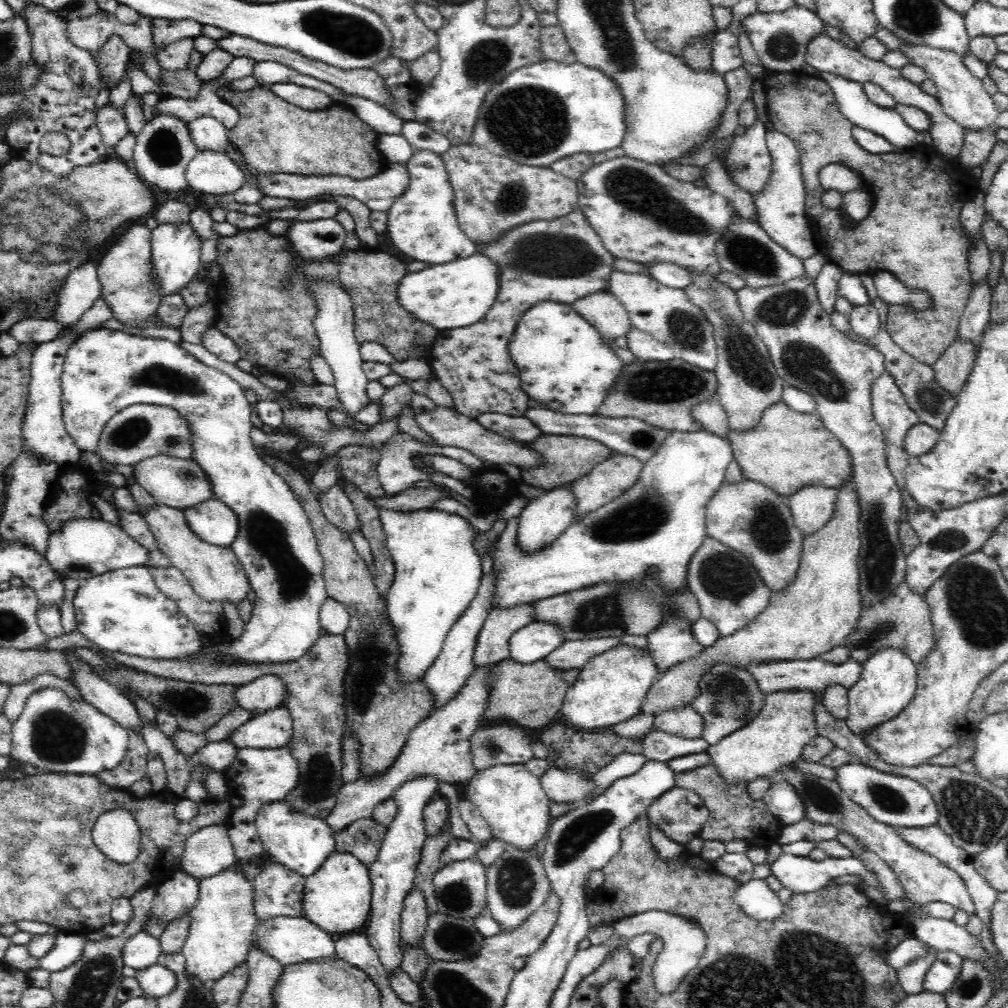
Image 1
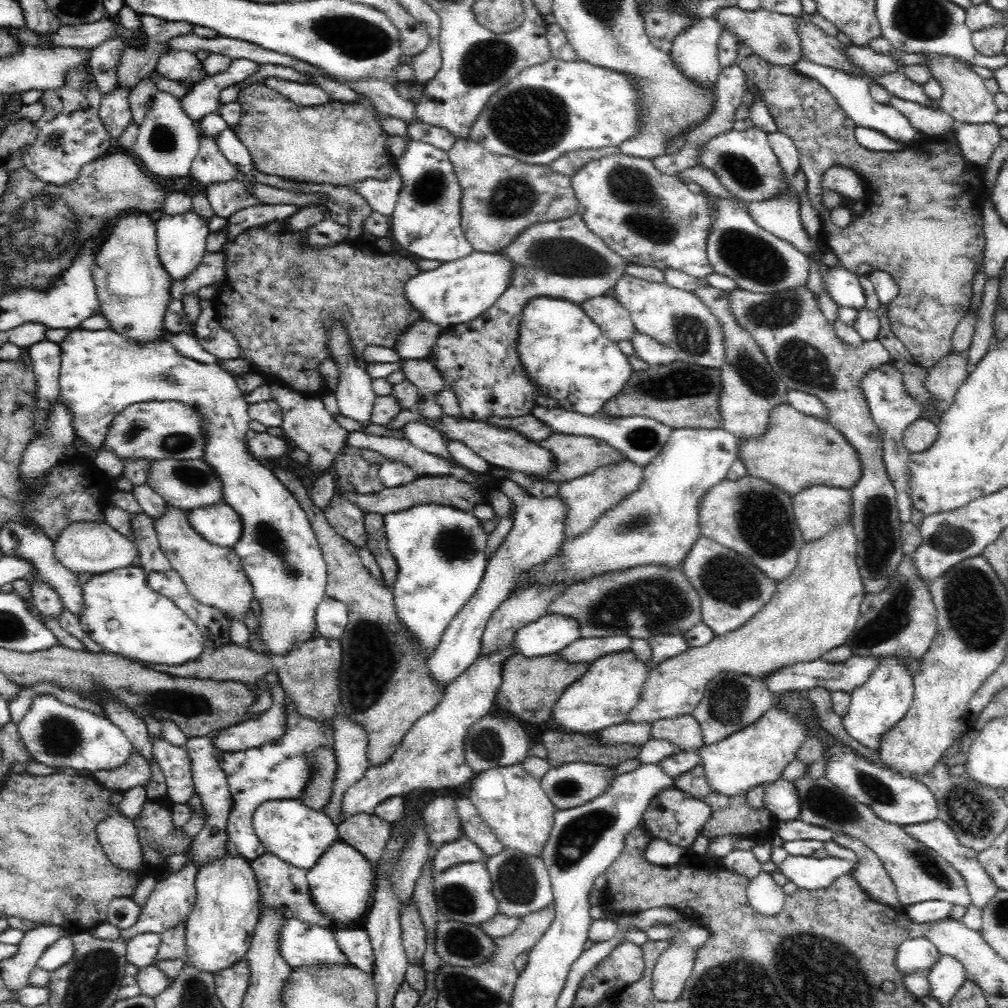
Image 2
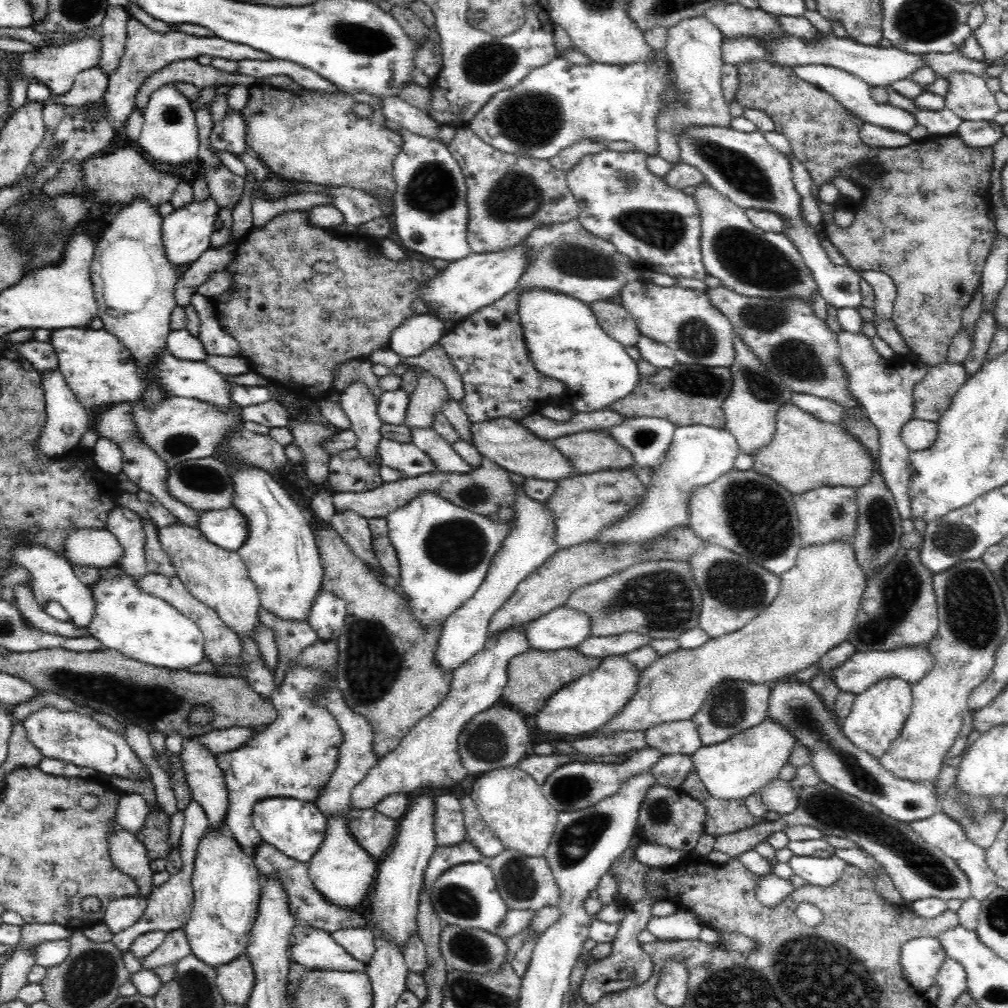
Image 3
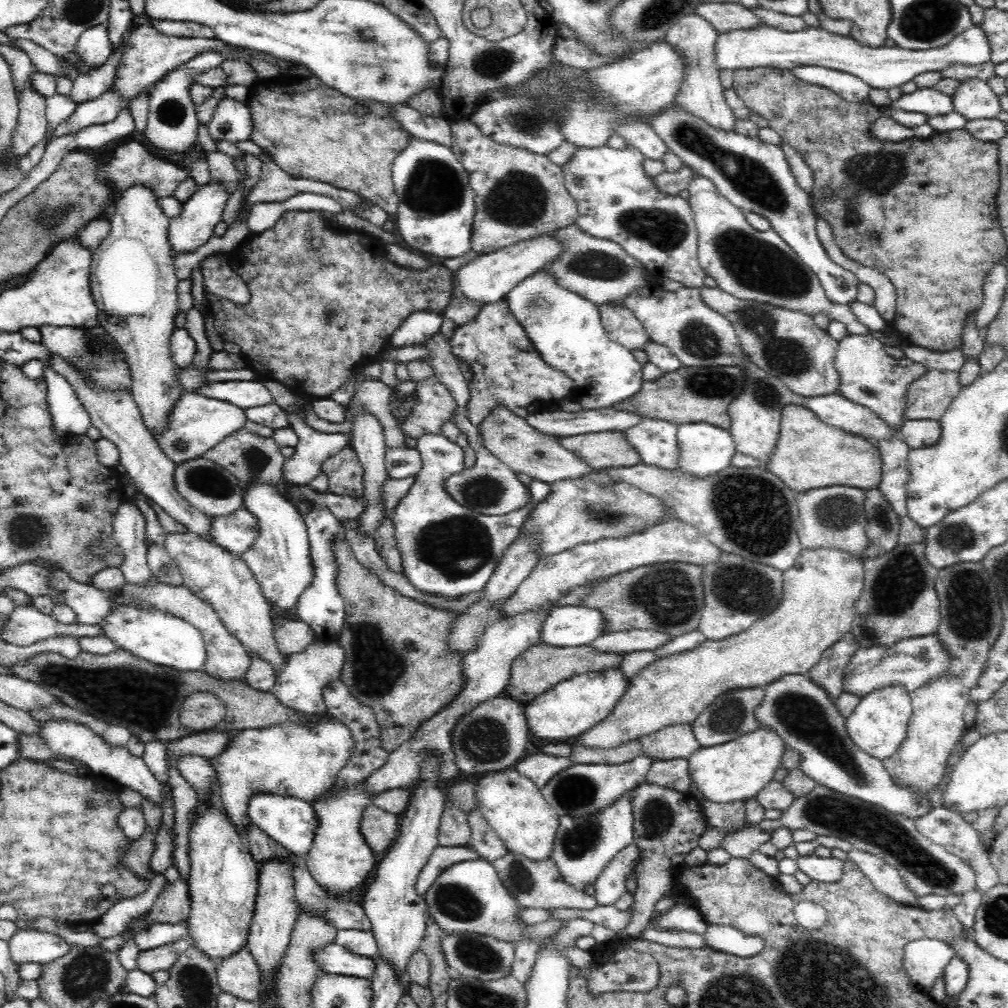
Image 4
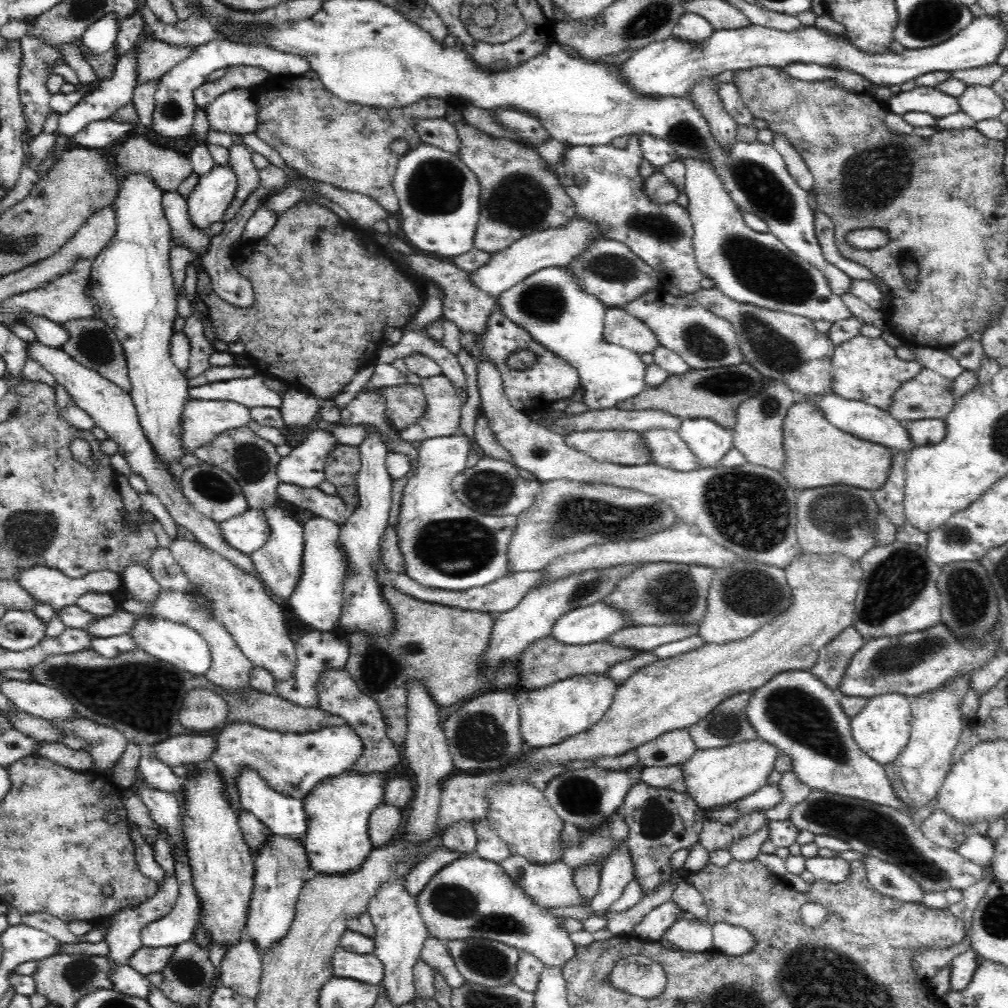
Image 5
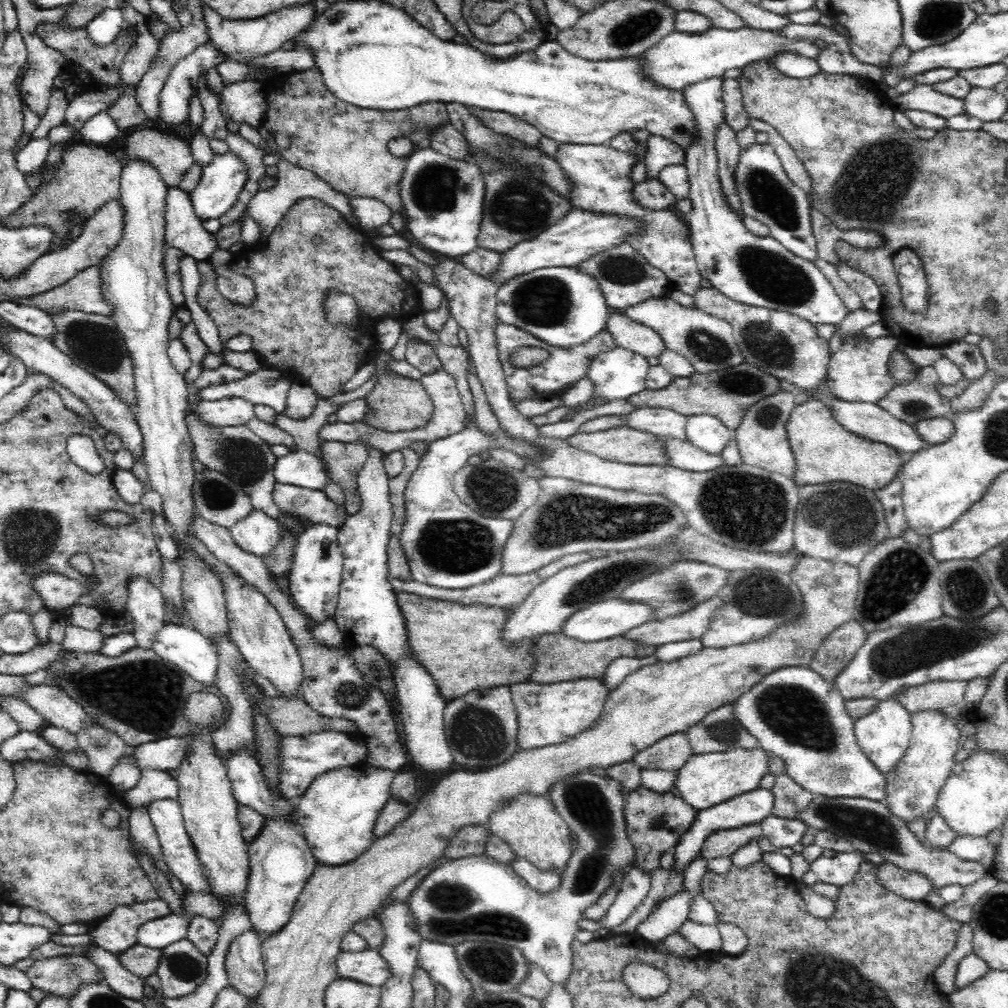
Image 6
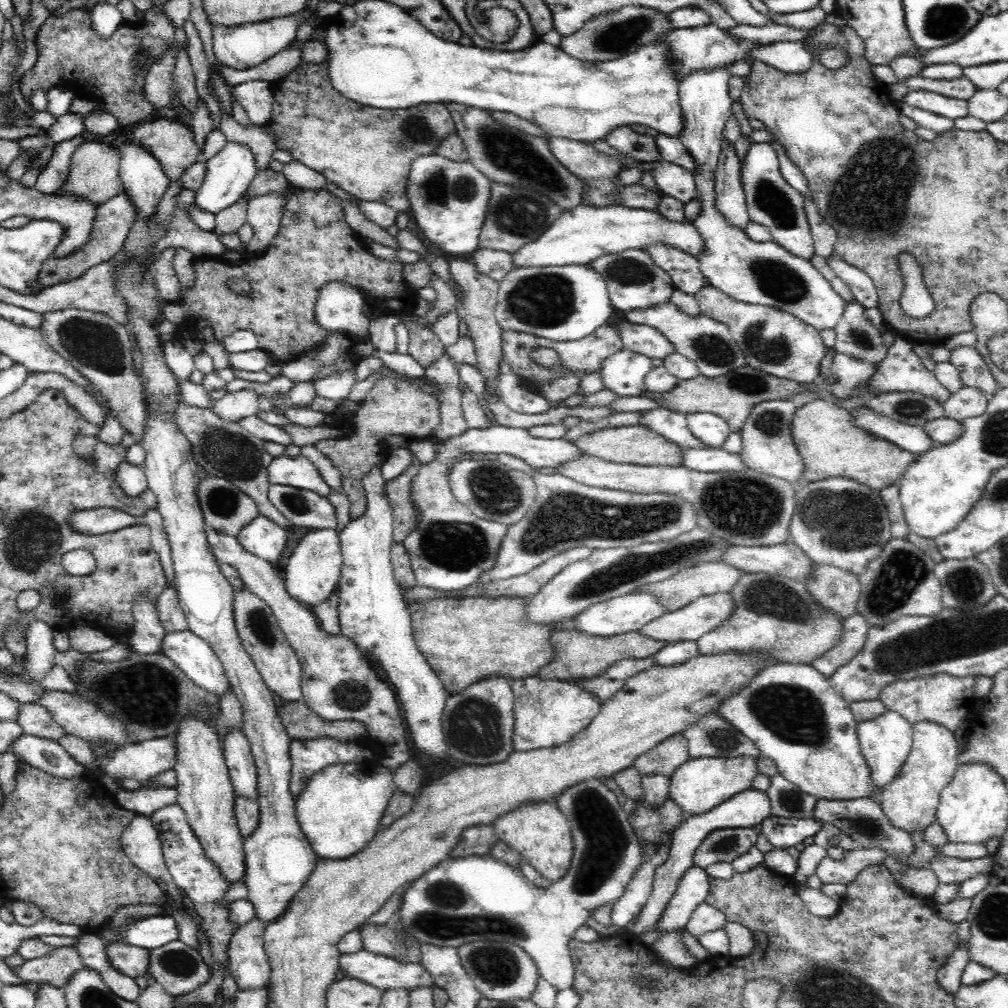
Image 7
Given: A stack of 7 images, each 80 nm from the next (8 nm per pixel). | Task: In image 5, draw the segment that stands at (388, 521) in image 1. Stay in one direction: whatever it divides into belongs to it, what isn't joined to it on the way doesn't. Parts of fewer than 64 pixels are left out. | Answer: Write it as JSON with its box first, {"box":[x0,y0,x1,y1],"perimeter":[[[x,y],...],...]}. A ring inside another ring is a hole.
{"box":[397,432,517,590],"perimeter":[[[463,432],[452,436],[430,437],[423,440],[418,451],[418,466],[403,490],[397,535],[407,575],[415,582],[439,590],[468,590],[494,582],[507,572],[506,550],[516,527],[517,516],[488,516],[468,508],[456,498],[451,487],[452,479],[466,468],[466,462],[474,450],[472,441]]]}

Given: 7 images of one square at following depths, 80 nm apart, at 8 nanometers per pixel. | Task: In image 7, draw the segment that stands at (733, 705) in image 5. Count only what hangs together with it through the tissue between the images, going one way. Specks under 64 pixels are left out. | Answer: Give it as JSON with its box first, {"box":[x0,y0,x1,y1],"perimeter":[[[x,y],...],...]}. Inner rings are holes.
{"box":[684,712,760,759],"perimeter":[[[714,712],[702,716],[684,733],[692,759],[696,757],[760,756],[758,748]]]}

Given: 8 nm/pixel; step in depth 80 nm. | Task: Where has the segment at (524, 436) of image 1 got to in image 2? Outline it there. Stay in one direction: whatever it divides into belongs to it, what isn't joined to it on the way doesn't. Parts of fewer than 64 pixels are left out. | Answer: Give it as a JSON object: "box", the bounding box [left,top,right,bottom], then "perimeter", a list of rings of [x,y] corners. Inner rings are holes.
{"box":[484,413,558,443],"perimeter":[[[532,413],[516,418],[492,416],[484,422],[494,424],[496,427],[513,428],[520,435],[538,443],[558,433],[554,432],[543,420],[538,420]]]}

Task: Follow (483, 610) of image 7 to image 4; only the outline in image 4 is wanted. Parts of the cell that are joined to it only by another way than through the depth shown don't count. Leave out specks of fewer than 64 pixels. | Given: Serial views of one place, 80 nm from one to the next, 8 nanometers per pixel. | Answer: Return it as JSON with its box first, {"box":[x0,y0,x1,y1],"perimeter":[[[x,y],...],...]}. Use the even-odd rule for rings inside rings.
{"box":[331,536,466,753],"perimeter":[[[340,536],[332,541],[331,550],[335,556],[338,574],[335,577],[338,590],[344,599],[345,625],[339,636],[339,643],[346,660],[343,661],[342,683],[350,689],[350,695],[362,706],[370,707],[378,721],[380,742],[390,753],[411,740],[416,728],[435,716],[459,696],[464,686],[462,662],[466,655],[456,655],[448,651],[447,638],[451,625],[455,623],[458,612],[434,608],[420,601],[402,596],[395,588],[380,582],[377,576],[369,571],[355,557],[351,545]]]}

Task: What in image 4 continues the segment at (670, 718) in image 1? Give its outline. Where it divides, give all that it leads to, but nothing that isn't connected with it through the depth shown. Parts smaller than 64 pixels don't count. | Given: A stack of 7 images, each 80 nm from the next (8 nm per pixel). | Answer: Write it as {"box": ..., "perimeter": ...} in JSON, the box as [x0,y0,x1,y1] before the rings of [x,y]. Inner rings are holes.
{"box":[638,724,700,762],"perimeter":[[[684,724],[660,729],[638,742],[641,744],[642,754],[649,756],[652,762],[687,759],[700,748],[693,729]]]}

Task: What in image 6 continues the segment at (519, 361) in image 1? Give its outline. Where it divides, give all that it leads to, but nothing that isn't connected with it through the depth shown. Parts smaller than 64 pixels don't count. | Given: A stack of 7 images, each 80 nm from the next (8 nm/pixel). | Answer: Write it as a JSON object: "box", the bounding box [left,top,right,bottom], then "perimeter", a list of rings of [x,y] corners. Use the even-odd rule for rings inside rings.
{"box":[495,267,650,402],"perimeter":[[[578,267],[537,268],[532,272],[526,272],[525,275],[514,276],[513,279],[498,286],[497,299],[498,307],[495,316],[498,322],[535,335],[551,347],[560,348],[560,346],[586,342],[606,327],[607,318],[610,317],[609,307],[602,289],[599,288],[599,282],[590,275],[584,274]],[[629,350],[593,358],[587,377],[594,383],[593,396],[608,402],[629,399],[646,389],[645,378],[650,368],[645,356]]]}

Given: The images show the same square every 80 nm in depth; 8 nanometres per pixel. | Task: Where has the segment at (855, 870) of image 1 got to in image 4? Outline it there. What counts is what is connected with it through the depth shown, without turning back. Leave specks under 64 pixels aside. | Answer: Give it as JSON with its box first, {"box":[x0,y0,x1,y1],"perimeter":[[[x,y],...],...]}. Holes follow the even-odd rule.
{"box":[797,854,845,883],"perimeter":[[[814,854],[798,857],[797,861],[799,869],[818,883],[838,882],[845,872],[844,861],[835,857],[824,858]]]}

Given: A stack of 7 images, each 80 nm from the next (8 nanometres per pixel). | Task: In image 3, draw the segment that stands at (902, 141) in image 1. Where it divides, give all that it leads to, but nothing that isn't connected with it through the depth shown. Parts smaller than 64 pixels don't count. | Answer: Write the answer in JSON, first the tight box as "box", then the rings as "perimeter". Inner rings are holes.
{"box":[793,65,917,132],"perimeter":[[[826,65],[795,66],[793,71],[800,80],[809,82],[829,92],[842,106],[845,106],[852,114],[859,116],[860,120],[868,124],[877,124],[898,132],[909,132],[917,125],[916,117],[911,112],[891,104],[878,104],[874,102],[870,94],[871,86],[849,72]]]}

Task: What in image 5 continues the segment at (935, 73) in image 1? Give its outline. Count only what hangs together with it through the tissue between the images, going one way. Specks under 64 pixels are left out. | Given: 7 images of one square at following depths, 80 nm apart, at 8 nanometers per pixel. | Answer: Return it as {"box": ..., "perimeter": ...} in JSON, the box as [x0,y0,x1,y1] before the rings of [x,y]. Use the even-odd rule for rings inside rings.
{"box":[958,85,1006,122],"perimeter":[[[970,85],[965,88],[962,96],[958,98],[959,107],[962,112],[965,112],[970,118],[973,118],[976,122],[981,120],[998,119],[1000,113],[1006,110],[1005,102],[996,91],[988,85]]]}

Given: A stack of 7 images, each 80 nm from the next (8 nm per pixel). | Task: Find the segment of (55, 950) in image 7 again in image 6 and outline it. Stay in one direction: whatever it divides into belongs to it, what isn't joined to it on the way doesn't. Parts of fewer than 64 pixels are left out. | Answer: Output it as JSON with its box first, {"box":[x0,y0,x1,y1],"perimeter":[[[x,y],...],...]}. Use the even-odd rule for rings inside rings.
{"box":[24,954,104,999],"perimeter":[[[60,954],[33,961],[24,970],[34,988],[68,999],[82,982],[104,982],[96,965],[83,954]]]}

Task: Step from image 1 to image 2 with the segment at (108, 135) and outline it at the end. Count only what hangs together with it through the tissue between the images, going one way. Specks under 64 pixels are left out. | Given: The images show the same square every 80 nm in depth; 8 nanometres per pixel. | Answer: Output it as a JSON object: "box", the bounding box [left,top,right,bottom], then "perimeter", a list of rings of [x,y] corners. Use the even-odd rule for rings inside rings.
{"box":[99,82,132,138],"perimeter":[[[116,82],[116,86],[110,92],[101,94],[99,117],[102,119],[103,127],[112,138],[119,138],[132,120],[130,91],[131,88],[123,88]]]}

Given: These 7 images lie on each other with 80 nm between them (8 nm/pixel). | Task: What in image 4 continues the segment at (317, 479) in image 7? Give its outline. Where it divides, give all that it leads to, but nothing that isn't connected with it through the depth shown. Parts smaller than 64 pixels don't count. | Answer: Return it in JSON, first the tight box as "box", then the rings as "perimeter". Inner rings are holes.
{"box":[282,395,350,487],"perimeter":[[[297,395],[297,397],[299,400],[294,403],[294,408],[291,411],[286,411],[286,420],[288,421],[288,426],[298,435],[299,441],[294,447],[294,455],[286,459],[282,466],[282,479],[296,487],[303,487],[310,484],[322,473],[321,466],[328,458],[341,452],[342,448],[346,448],[350,444],[348,444],[348,435],[342,433],[322,433],[314,430],[305,419],[306,407],[309,405],[312,407],[312,399],[304,395]]]}

